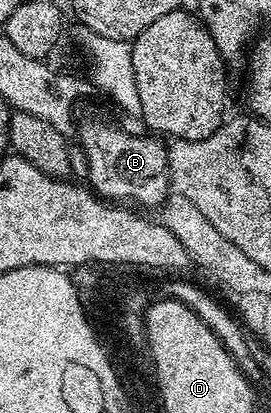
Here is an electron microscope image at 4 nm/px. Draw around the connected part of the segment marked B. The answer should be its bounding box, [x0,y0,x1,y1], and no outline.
[79,104,170,208]

